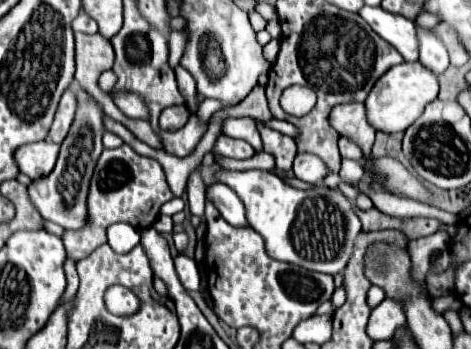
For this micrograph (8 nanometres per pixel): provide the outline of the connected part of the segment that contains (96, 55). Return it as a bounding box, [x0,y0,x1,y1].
[75,34,129,126]

